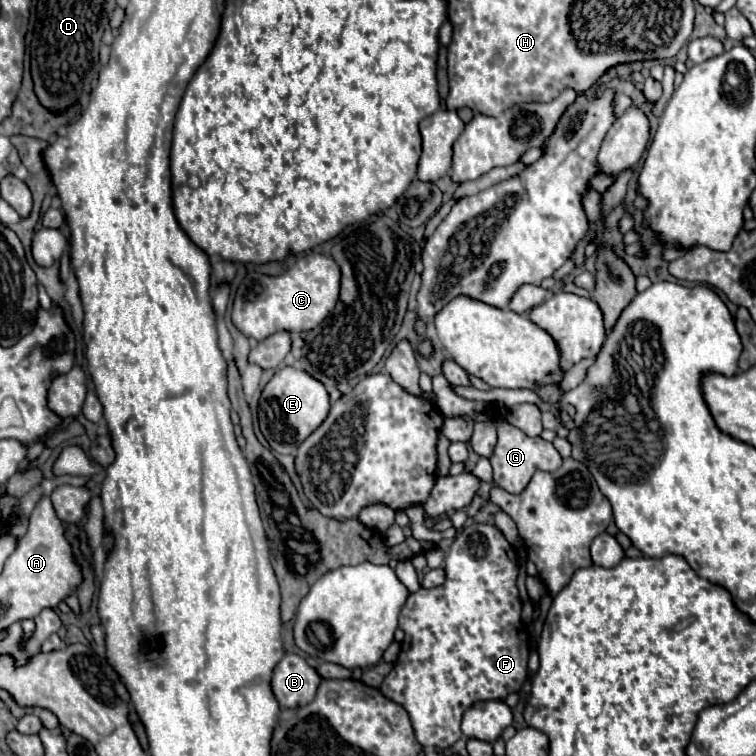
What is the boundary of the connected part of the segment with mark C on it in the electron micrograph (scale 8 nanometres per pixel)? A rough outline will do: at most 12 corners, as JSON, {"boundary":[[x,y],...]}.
{"boundary":[[303,255],[251,273],[231,321],[257,341],[311,331],[339,299],[337,263]]}

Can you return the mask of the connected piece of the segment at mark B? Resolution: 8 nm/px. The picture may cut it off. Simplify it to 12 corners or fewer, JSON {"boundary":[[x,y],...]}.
{"boundary":[[287,653],[271,687],[281,707],[315,699],[319,673]]}

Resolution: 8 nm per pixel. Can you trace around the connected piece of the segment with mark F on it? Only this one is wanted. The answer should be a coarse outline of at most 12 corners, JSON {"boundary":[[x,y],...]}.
{"boundary":[[457,531],[381,693],[451,747],[527,679],[515,551]]}

